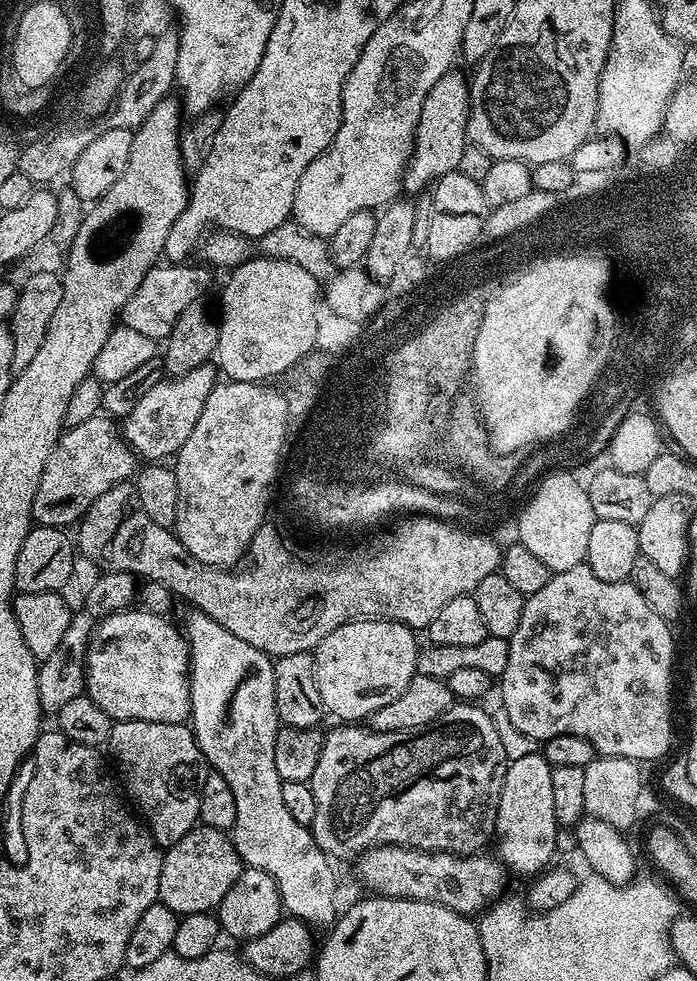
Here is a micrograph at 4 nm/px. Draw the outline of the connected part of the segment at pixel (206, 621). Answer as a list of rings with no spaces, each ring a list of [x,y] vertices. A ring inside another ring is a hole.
[[[195,610],[189,613],[184,624],[182,623],[182,631],[190,645],[190,727],[209,769],[226,778],[226,783],[234,794],[238,818],[234,818],[234,826],[230,829],[231,842],[247,867],[266,870],[266,874],[274,878],[283,911],[289,917],[303,920],[305,924],[317,929],[327,929],[338,919],[333,861],[318,847],[311,831],[305,825],[299,824],[290,814],[290,810],[286,810],[286,801],[282,799],[284,781],[278,778],[278,770],[274,767],[274,738],[282,725],[274,702],[273,657],[250,646],[250,642],[242,642],[242,638],[234,638],[234,634],[230,634],[226,626],[218,626],[214,618]]]

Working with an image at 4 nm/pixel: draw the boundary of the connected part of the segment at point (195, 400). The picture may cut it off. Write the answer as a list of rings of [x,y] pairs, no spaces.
[[[211,363],[198,366],[184,375],[163,378],[144,394],[123,419],[124,439],[145,461],[160,462],[173,457],[185,444],[190,430],[194,430],[206,406],[206,398],[210,398],[210,390],[214,390],[217,383],[218,372]]]

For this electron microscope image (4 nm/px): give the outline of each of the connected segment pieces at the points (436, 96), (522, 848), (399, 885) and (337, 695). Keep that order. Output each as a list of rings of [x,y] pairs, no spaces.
[[[459,70],[442,74],[434,86],[430,86],[430,94],[426,94],[426,102],[422,102],[422,114],[418,118],[416,137],[412,143],[412,157],[404,167],[402,188],[405,193],[420,192],[436,183],[446,174],[457,171],[458,161],[462,158],[462,150],[469,147],[468,138],[468,101],[470,99],[470,80]]]
[[[539,751],[526,754],[526,758],[518,758],[508,765],[498,802],[494,844],[500,847],[499,859],[509,873],[517,872],[532,878],[553,863],[558,825],[554,818],[554,793],[550,782],[552,769]]]
[[[379,844],[355,857],[354,865],[369,893],[393,896],[399,900],[434,902],[454,910],[459,916],[472,918],[483,913],[489,902],[505,895],[505,865],[495,855],[488,855],[454,856],[450,852],[423,852],[397,844]]]
[[[351,620],[348,624],[338,626],[338,630],[334,630],[334,634],[326,634],[326,638],[322,638],[322,642],[314,649],[316,657],[316,677],[318,678],[318,694],[322,694],[322,702],[325,709],[329,713],[332,712],[337,716],[340,722],[364,722],[373,714],[374,710],[379,710],[381,706],[387,706],[390,702],[394,702],[394,698],[398,698],[398,694],[402,694],[406,690],[406,686],[410,686],[412,677],[418,672],[418,647],[416,648],[417,633],[406,627],[402,622],[394,622],[393,620]]]

